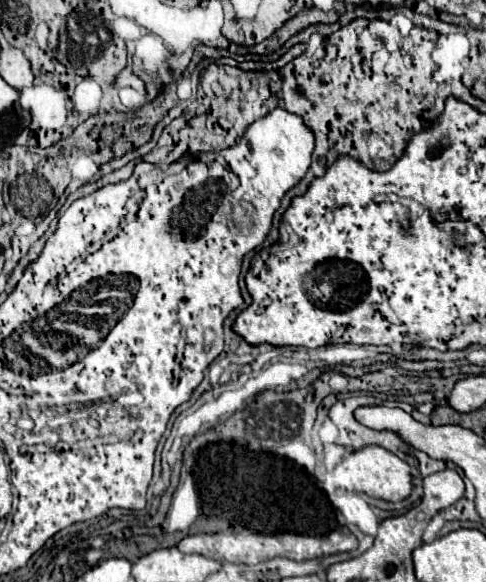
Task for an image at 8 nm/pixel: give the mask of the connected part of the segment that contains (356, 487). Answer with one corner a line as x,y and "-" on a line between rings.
365,446
361,450
355,450
351,456
345,456
337,464
333,478
335,478
337,486
341,486
347,492
363,492
371,498
383,498
389,502
405,500
413,488
409,464
403,462
393,452
389,452
387,448
381,448
381,446

